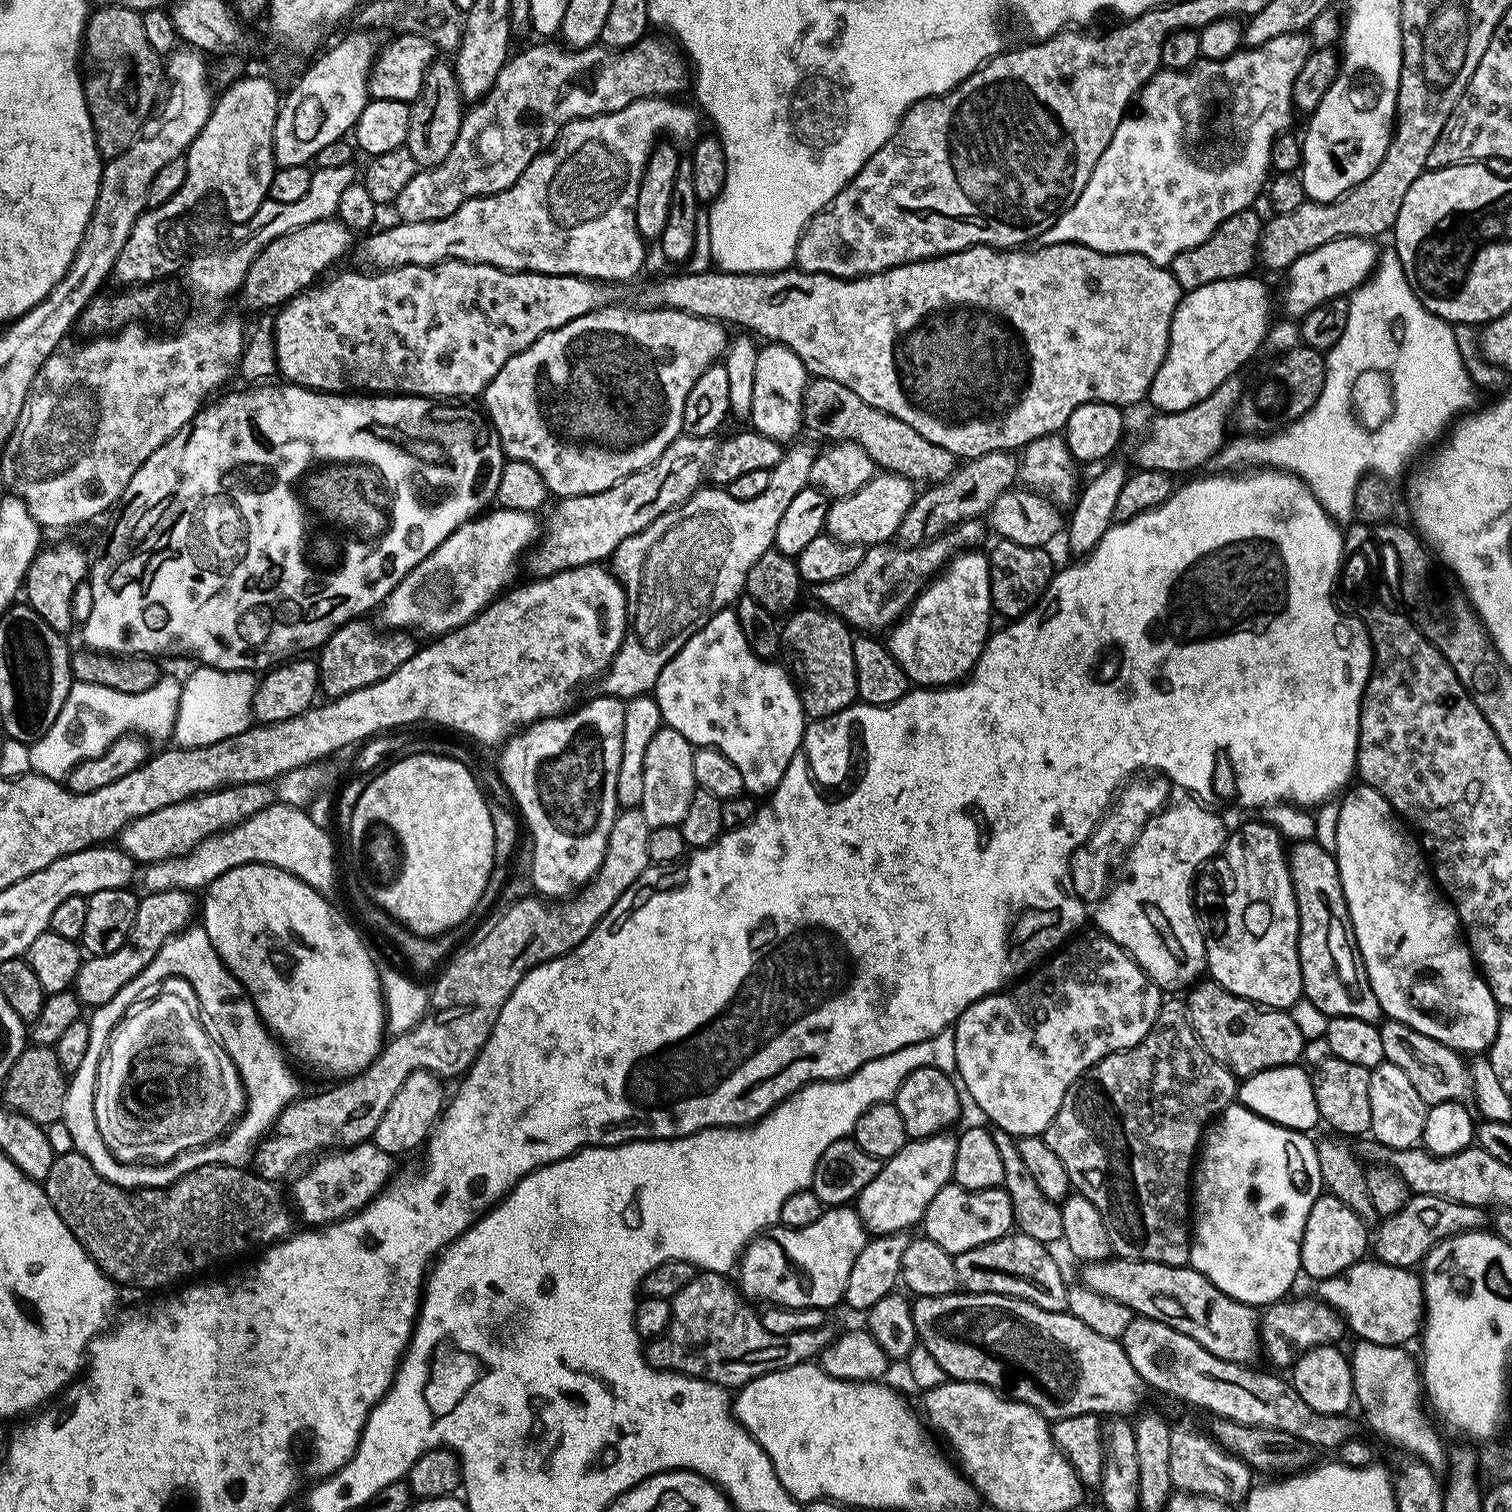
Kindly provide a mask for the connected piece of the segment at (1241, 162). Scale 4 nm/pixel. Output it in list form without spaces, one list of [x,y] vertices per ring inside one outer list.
[[[1291,32],[1278,38],[1270,38],[1270,42],[1257,48],[1245,47],[1224,60],[1201,58],[1187,72],[1167,70],[1155,72],[1147,84],[1140,89],[1138,97],[1140,109],[1136,113],[1133,111],[1131,114],[1125,115],[1118,130],[1114,130],[1114,138],[1110,138],[1110,146],[1106,146],[1106,150],[1102,150],[1102,158],[1098,158],[1098,166],[1094,166],[1094,174],[1090,174],[1090,182],[1086,182],[1086,190],[1082,190],[1082,194],[1078,194],[1078,202],[1074,202],[1074,206],[1070,206],[1070,210],[1063,212],[1058,218],[1058,222],[1054,222],[1054,226],[1050,226],[1050,230],[1046,230],[1038,237],[1039,243],[1041,245],[1081,244],[1090,250],[1098,250],[1106,254],[1138,254],[1150,258],[1150,262],[1168,266],[1171,265],[1174,257],[1182,254],[1182,250],[1190,250],[1194,246],[1198,246],[1198,242],[1206,242],[1206,238],[1210,238],[1210,234],[1214,234],[1214,230],[1219,224],[1226,222],[1226,218],[1230,218],[1234,214],[1249,211],[1255,205],[1252,203],[1255,202],[1256,195],[1259,192],[1261,195],[1265,191],[1272,167],[1270,162],[1272,143],[1280,133],[1289,131],[1293,127],[1291,125],[1292,116],[1294,117],[1292,87],[1294,78],[1298,78],[1298,70],[1302,70],[1309,51],[1310,41],[1307,35]]]

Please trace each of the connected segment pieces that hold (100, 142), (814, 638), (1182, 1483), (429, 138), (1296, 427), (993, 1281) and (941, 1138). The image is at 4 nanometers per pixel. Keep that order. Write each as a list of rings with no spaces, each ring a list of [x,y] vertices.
[[[97,7],[89,15],[82,45],[82,79],[86,106],[96,135],[96,148],[105,161],[112,160],[118,154],[130,150],[130,146],[140,137],[144,123],[153,115],[152,103],[156,100],[160,80],[162,88],[162,56],[154,50],[154,46],[150,46],[146,38],[141,13],[125,8]]]
[[[823,606],[815,607],[797,607],[783,621],[782,656],[796,685],[796,692],[800,695],[805,717],[821,720],[851,708],[857,703],[858,697],[853,629],[836,613]]]
[[[1179,1428],[1170,1438],[1170,1478],[1173,1489],[1195,1492],[1198,1496],[1213,1496],[1219,1500],[1240,1502],[1254,1487],[1253,1469],[1244,1461],[1224,1451],[1211,1435],[1203,1436],[1192,1428]]]
[[[434,62],[426,70],[426,78],[418,98],[410,104],[410,134],[406,147],[414,154],[414,162],[421,169],[437,168],[446,158],[450,149],[458,142],[458,130],[464,121],[465,109],[460,108],[462,97],[456,81],[456,70],[451,63]]]
[[[1388,246],[1385,252],[1383,249],[1379,253],[1376,269],[1372,271],[1372,275],[1355,292],[1348,296],[1348,305],[1350,306],[1350,318],[1346,318],[1346,331],[1343,332],[1342,338],[1338,338],[1336,345],[1326,354],[1326,363],[1324,365],[1326,378],[1322,386],[1322,394],[1318,394],[1318,402],[1314,402],[1314,406],[1310,406],[1310,410],[1306,414],[1302,414],[1302,418],[1298,418],[1294,423],[1280,429],[1278,432],[1265,435],[1263,438],[1249,438],[1247,435],[1242,434],[1238,436],[1238,440],[1229,439],[1224,447],[1219,448],[1208,459],[1206,465],[1207,471],[1212,474],[1219,473],[1221,470],[1240,470],[1245,466],[1259,466],[1261,469],[1274,468],[1281,472],[1291,472],[1293,476],[1298,477],[1312,491],[1314,498],[1318,498],[1318,502],[1326,510],[1326,514],[1330,514],[1330,518],[1341,526],[1353,523],[1356,514],[1354,510],[1354,494],[1361,480],[1365,479],[1369,474],[1385,478],[1393,478],[1392,476],[1400,475],[1403,477],[1409,471],[1408,463],[1423,448],[1429,447],[1428,449],[1431,449],[1449,431],[1454,418],[1463,417],[1477,407],[1476,395],[1478,395],[1476,384],[1470,378],[1470,374],[1466,372],[1466,366],[1462,362],[1462,354],[1458,352],[1455,327],[1449,324],[1447,320],[1442,319],[1442,317],[1435,316],[1433,312],[1426,310],[1426,306],[1422,306],[1422,302],[1414,294],[1414,290],[1406,278],[1406,270],[1402,270],[1402,262],[1398,258],[1395,247]]]
[[[1009,1234],[1000,1240],[966,1250],[954,1257],[958,1285],[965,1293],[1002,1294],[1036,1304],[1042,1310],[1062,1312],[1068,1306],[1068,1284],[1049,1249],[1029,1236]]]
[[[941,1134],[927,1136],[921,1140],[909,1139],[908,1144],[902,1146],[902,1150],[898,1150],[898,1154],[883,1161],[878,1178],[874,1178],[874,1182],[870,1182],[870,1186],[866,1186],[866,1190],[862,1190],[862,1194],[857,1196],[854,1201],[856,1213],[860,1215],[860,1221],[864,1223],[864,1228],[868,1233],[872,1236],[889,1236],[895,1232],[907,1233],[909,1231],[907,1228],[912,1228],[915,1224],[917,1227],[923,1221],[926,1206],[930,1206],[934,1194],[938,1194],[938,1190],[942,1190],[942,1186],[946,1186],[952,1180],[955,1153],[956,1136]]]

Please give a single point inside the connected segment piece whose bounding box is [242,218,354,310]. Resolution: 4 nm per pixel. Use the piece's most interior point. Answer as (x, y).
(284, 268)

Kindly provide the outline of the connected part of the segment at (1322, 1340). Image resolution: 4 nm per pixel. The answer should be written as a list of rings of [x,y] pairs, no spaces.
[[[1285,1298],[1269,1304],[1259,1317],[1260,1347],[1263,1359],[1268,1359],[1276,1370],[1288,1370],[1302,1354],[1324,1344],[1335,1345],[1336,1340],[1346,1336],[1346,1325],[1342,1317],[1329,1304],[1319,1298],[1313,1300],[1292,1300]]]

